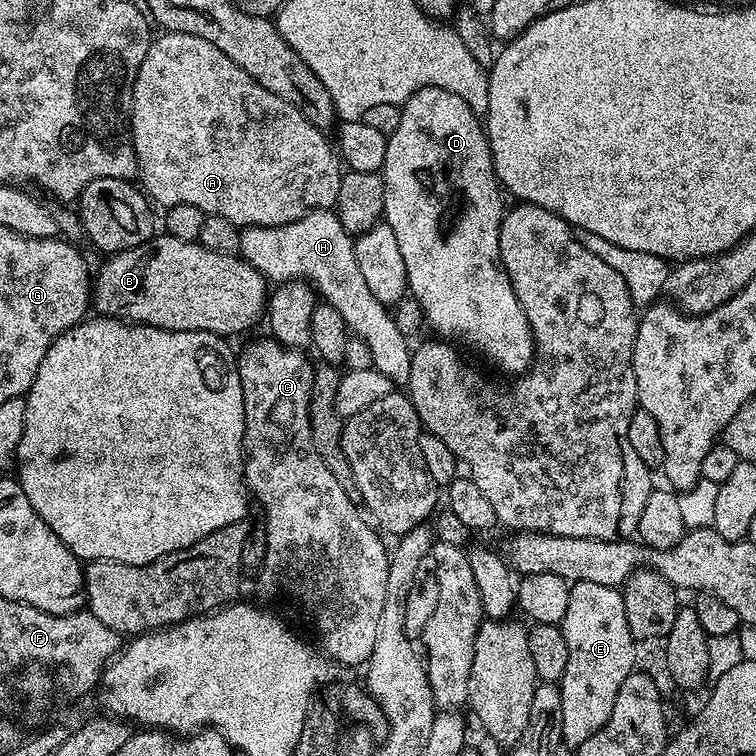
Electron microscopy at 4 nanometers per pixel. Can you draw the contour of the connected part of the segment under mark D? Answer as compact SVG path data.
M423 88L418 90L401 107L402 122L394 134L387 136L386 162L382 169L384 178L384 214L383 223L394 230L394 238L398 238L398 250L402 250L402 262L406 262L406 278L409 293L420 303L423 319L433 328L437 337L448 342L461 340L468 348L480 348L480 352L492 364L497 364L504 372L523 374L532 366L532 358L536 355L536 343L532 340L532 327L514 294L514 286L510 286L510 278L500 260L500 223L504 221L506 204L500 201L501 185L496 179L496 170L492 167L492 145L488 142L488 133L481 117L475 116L458 98L458 94L450 94L450 90L441 88Z

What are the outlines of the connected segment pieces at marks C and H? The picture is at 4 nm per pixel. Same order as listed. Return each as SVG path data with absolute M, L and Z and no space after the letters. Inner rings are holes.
M266 338L246 345L244 353L241 351L238 356L244 395L244 483L251 499L264 507L266 554L258 579L266 591L281 592L304 607L316 627L319 647L329 660L340 666L363 665L372 656L378 622L382 622L382 606L386 606L390 552L380 541L381 533L369 523L357 501L339 486L315 450L311 434L314 364L304 355L301 349L287 348L276 339Z
M316 209L308 212L292 223L284 223L278 227L245 227L240 234L239 255L241 259L254 266L271 283L281 284L290 280L303 279L316 287L319 297L334 306L338 314L342 314L343 321L348 326L348 331L357 339L367 344L370 350L372 365L380 373L384 373L393 385L407 385L410 376L410 362L412 361L412 348L405 336L401 334L394 320L393 313L378 302L371 293L362 272L358 267L355 241L342 226L335 211L331 209Z

